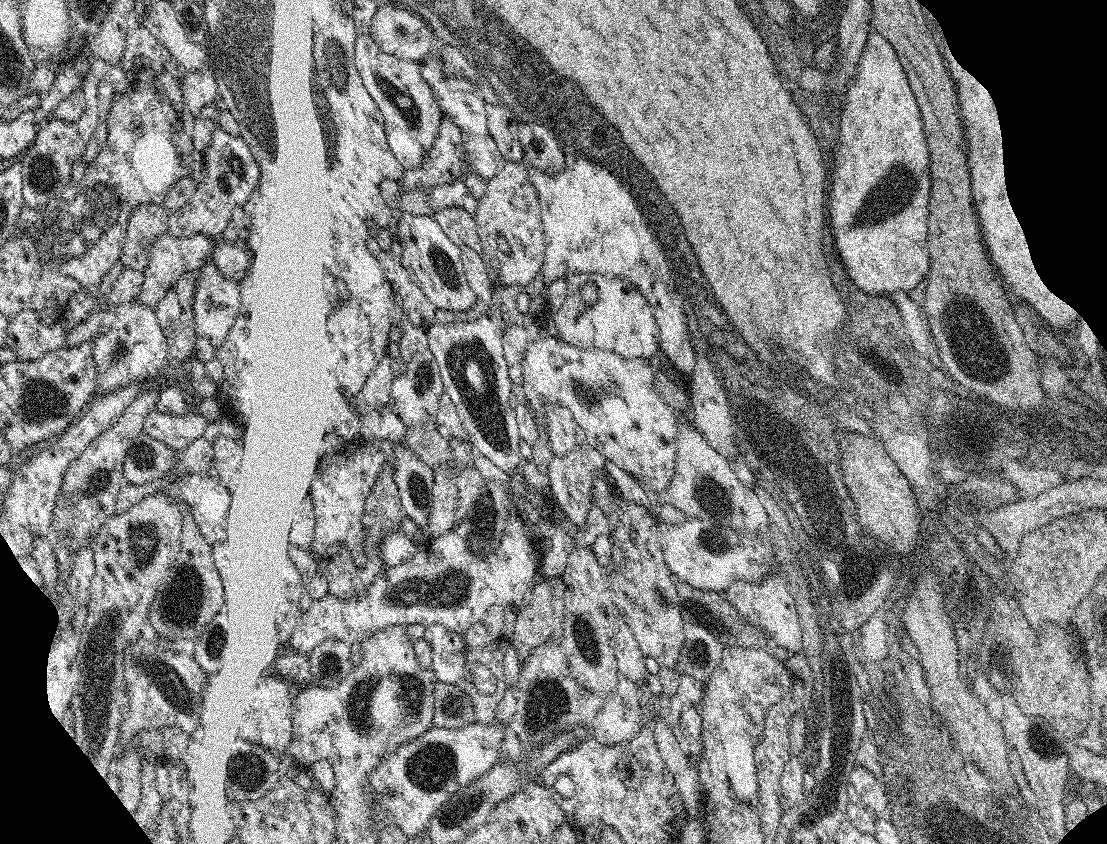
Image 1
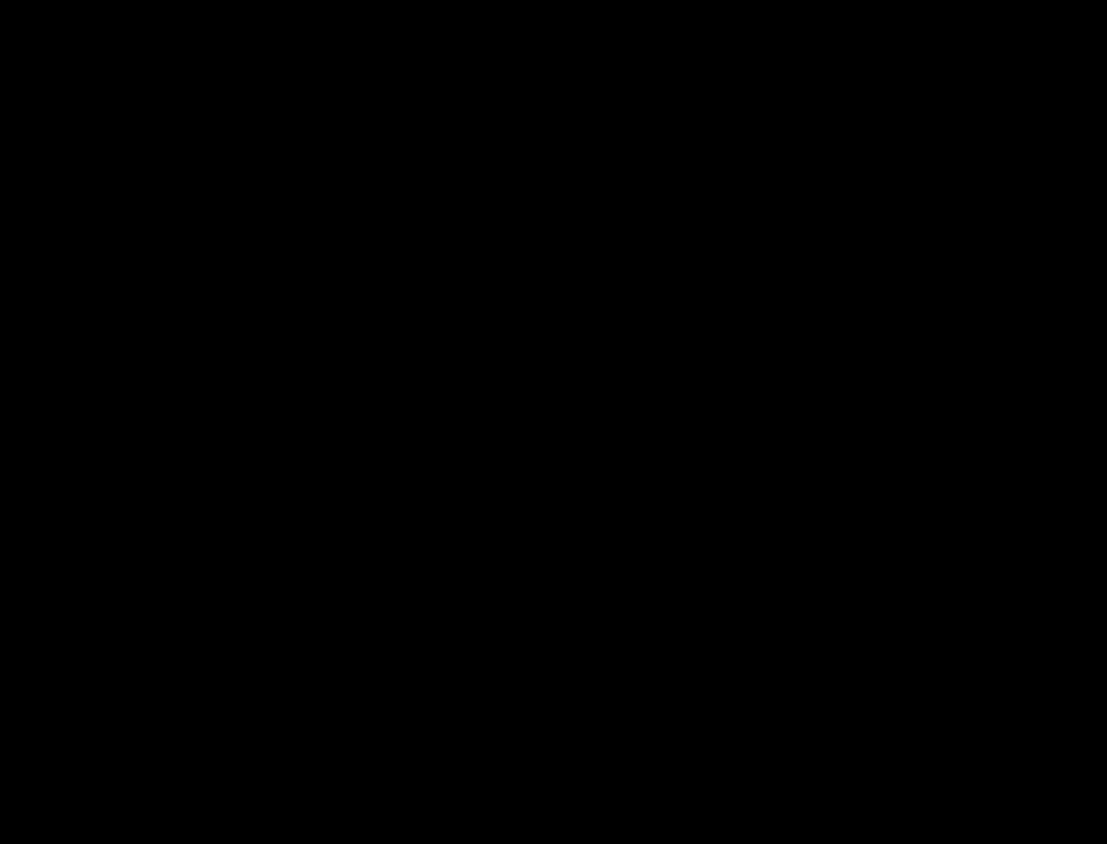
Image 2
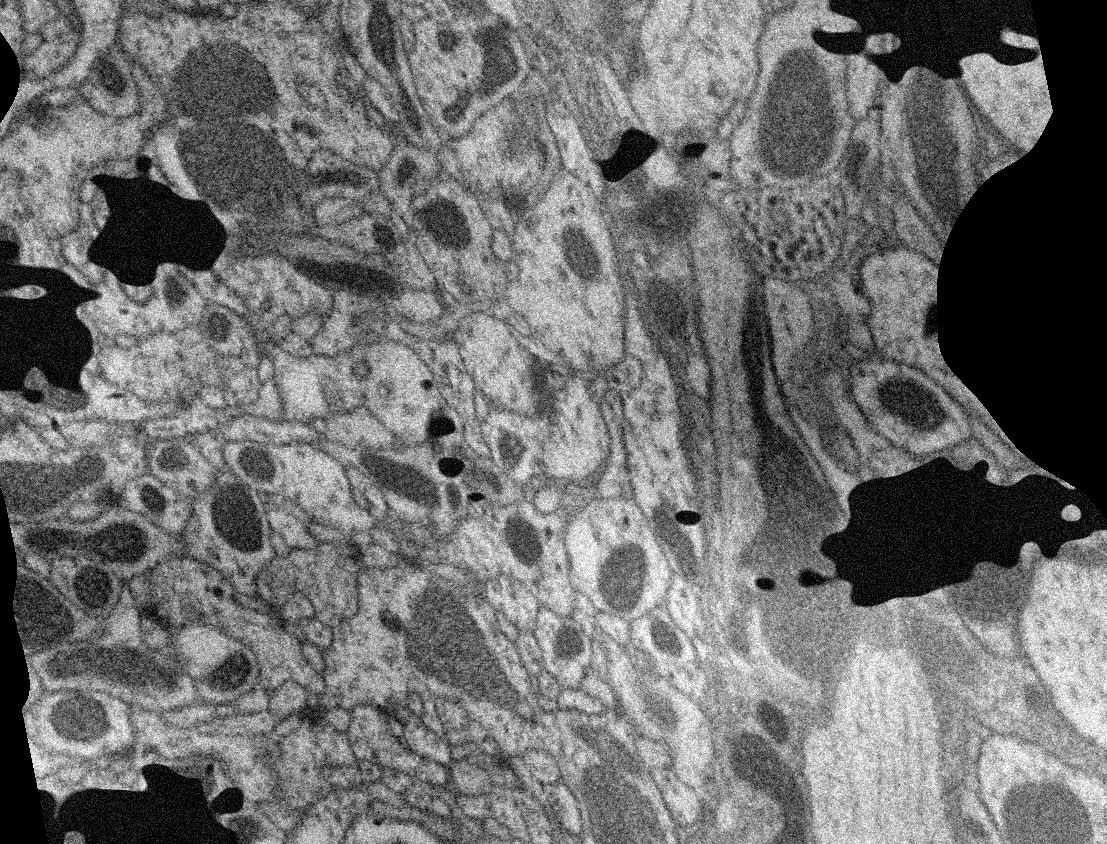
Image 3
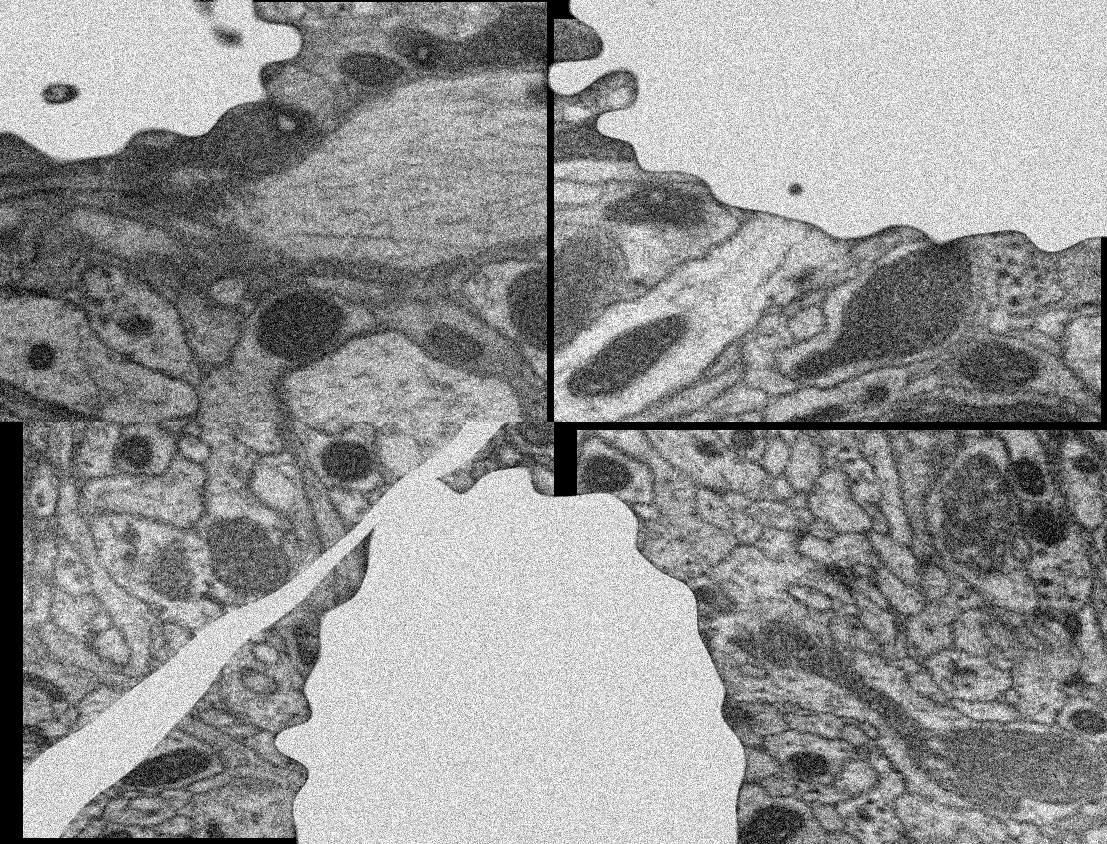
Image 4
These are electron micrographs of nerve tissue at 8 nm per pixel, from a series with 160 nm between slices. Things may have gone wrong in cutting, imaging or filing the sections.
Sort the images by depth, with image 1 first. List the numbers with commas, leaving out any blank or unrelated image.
1, 4, 3

